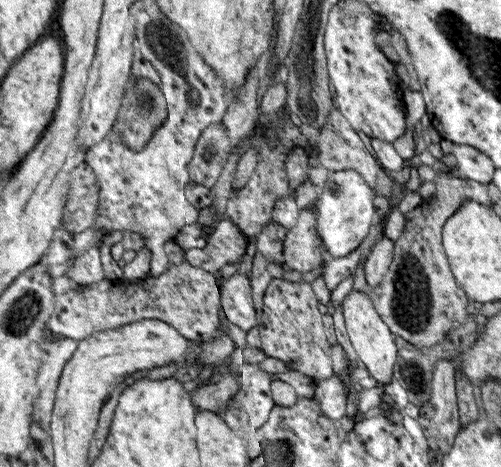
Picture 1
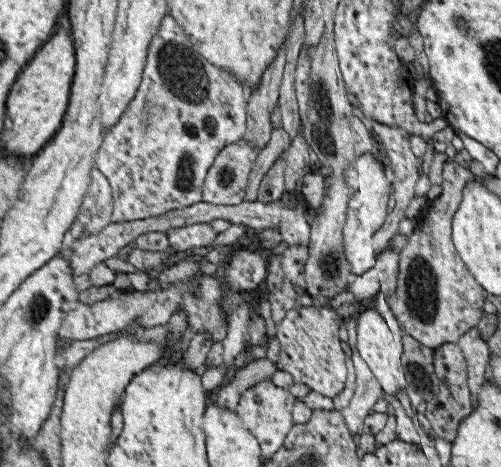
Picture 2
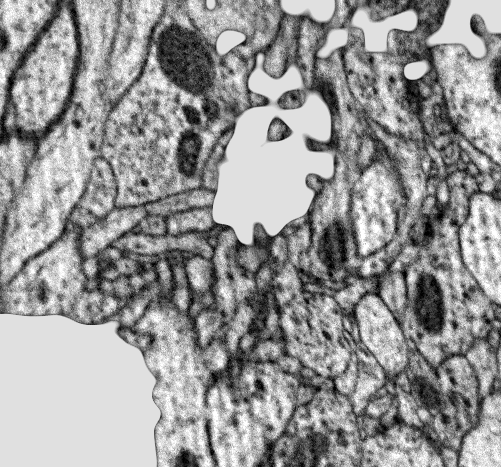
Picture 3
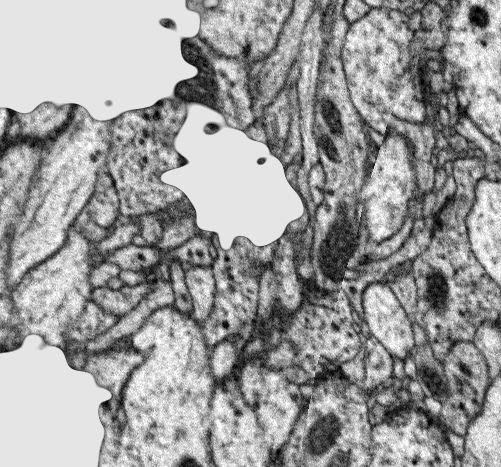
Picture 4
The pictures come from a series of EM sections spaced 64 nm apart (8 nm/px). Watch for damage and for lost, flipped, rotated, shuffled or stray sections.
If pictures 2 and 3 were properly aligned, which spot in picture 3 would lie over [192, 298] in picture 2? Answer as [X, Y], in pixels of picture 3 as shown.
[189, 283]

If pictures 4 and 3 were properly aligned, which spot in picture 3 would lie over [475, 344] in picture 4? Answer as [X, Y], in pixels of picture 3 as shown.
[472, 355]

